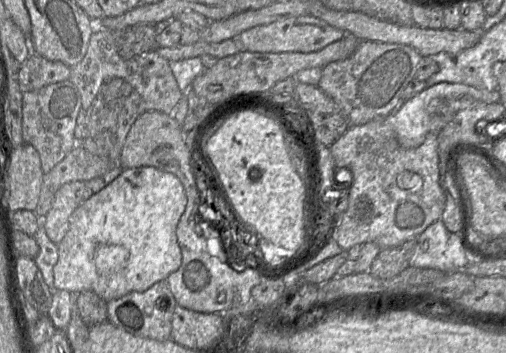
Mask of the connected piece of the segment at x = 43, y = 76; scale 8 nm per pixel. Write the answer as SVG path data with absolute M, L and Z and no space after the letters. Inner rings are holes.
M31 53L19 71L16 79L23 92L39 90L47 85L70 79L71 67Z

